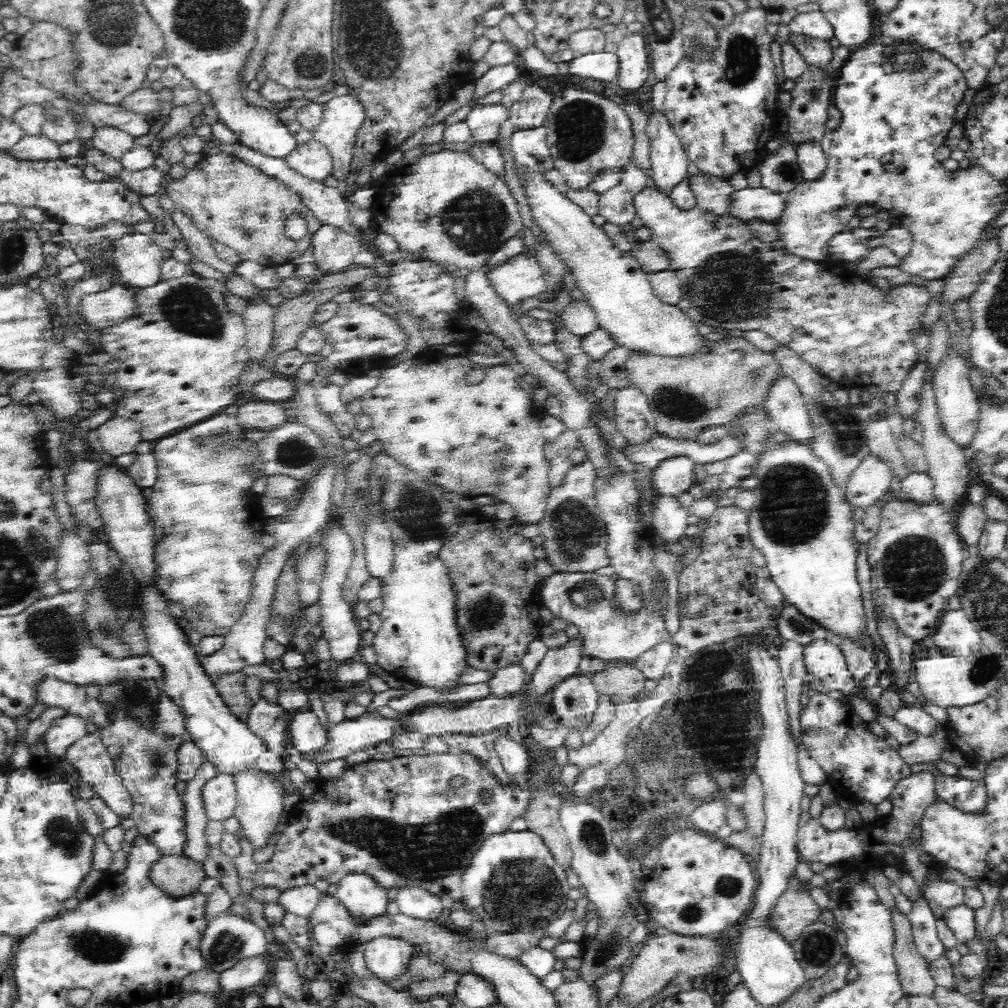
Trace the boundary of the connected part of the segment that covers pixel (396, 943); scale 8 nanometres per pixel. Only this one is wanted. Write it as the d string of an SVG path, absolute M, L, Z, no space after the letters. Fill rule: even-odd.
M380 935L362 944L367 968L383 982L400 976L408 958L414 957L414 946L399 935Z

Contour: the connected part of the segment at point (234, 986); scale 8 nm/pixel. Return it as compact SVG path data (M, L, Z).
M264 954L239 960L232 968L219 970L221 990L232 992L259 984L267 975L268 964L269 954Z

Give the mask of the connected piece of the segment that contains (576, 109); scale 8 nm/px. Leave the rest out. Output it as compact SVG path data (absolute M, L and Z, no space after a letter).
M576 88L558 92L543 125L548 129L546 142L554 166L570 189L586 189L597 174L606 169L621 169L631 161L635 141L631 118L622 104L610 102L600 94Z

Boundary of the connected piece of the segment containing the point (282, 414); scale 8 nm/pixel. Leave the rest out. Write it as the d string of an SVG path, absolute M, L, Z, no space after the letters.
M248 401L237 411L240 424L248 430L272 431L286 424L286 408L282 403L272 401Z

